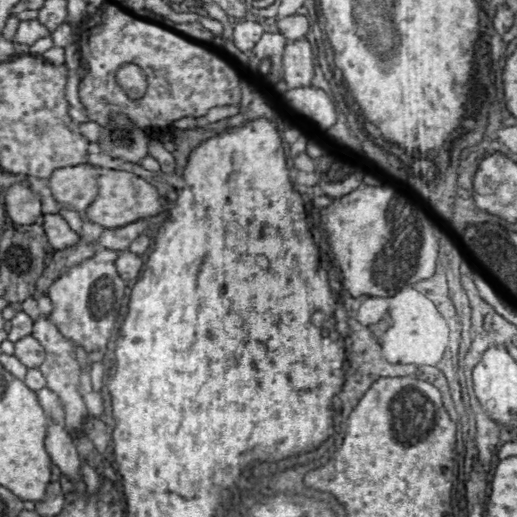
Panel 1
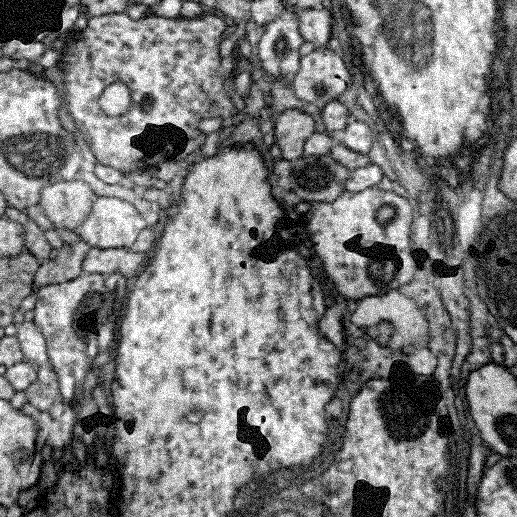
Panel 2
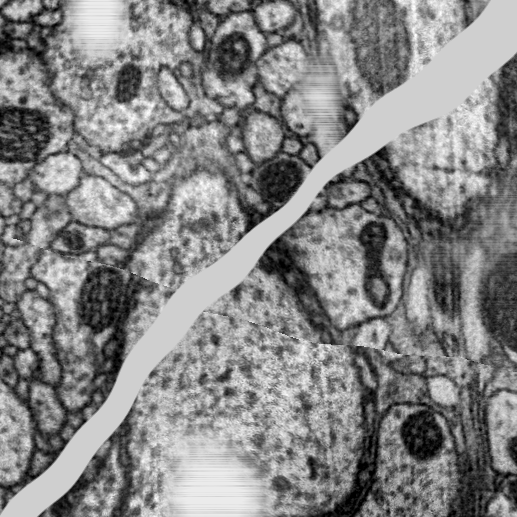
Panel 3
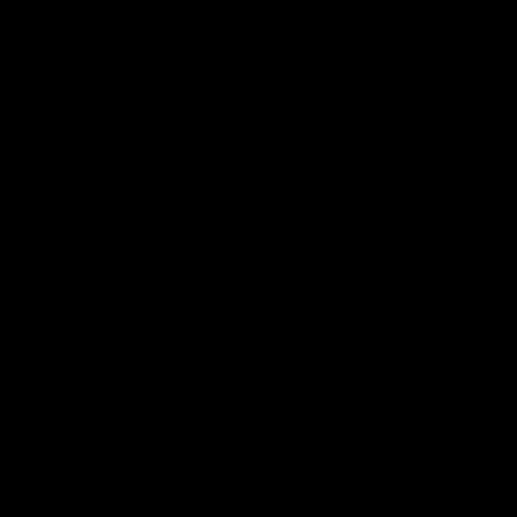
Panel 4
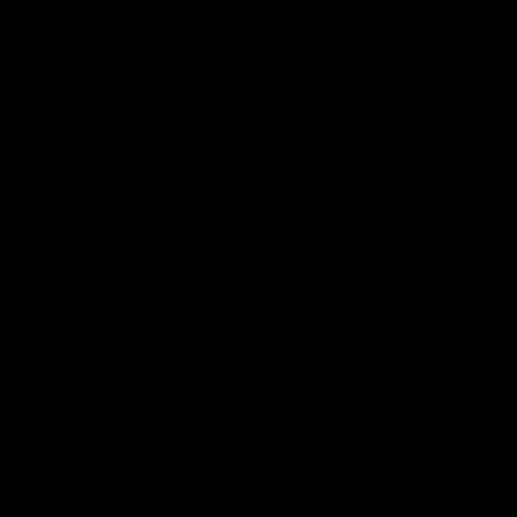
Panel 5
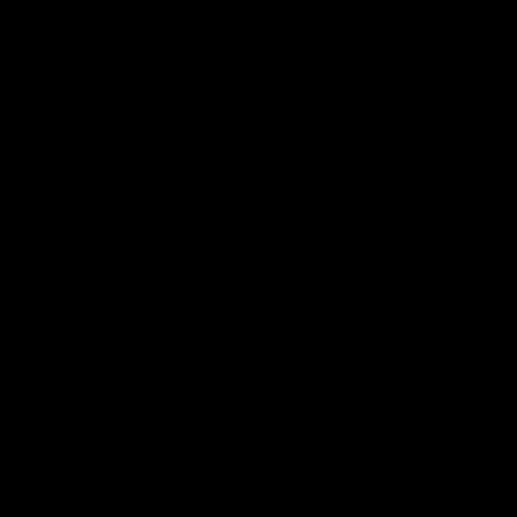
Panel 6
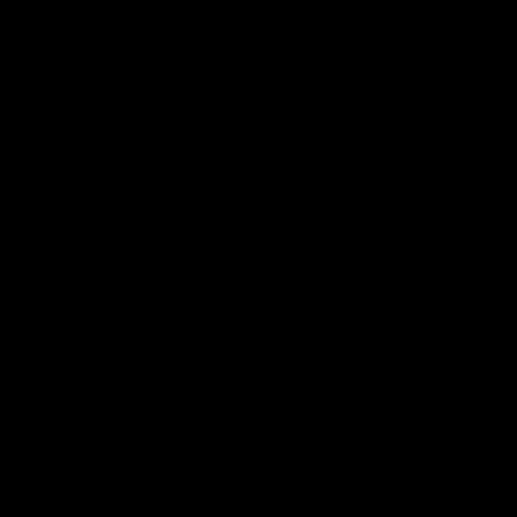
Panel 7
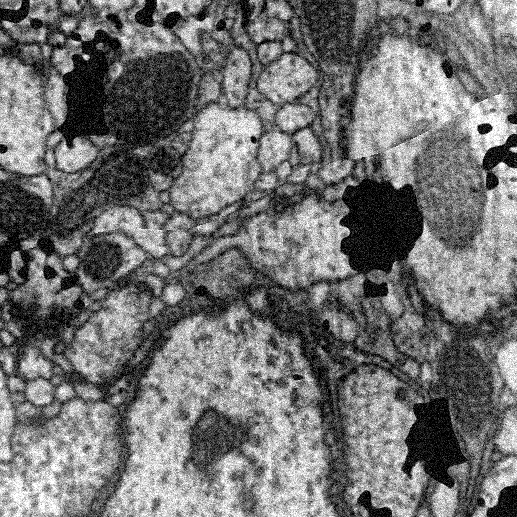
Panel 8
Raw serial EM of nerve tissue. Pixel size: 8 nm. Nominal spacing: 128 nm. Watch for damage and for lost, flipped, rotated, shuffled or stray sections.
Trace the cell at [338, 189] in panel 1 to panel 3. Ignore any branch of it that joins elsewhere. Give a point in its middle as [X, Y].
[289, 178]

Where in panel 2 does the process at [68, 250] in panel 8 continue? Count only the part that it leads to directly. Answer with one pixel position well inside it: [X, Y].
[12, 277]

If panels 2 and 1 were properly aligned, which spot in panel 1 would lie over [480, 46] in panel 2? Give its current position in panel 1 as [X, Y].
[464, 71]

